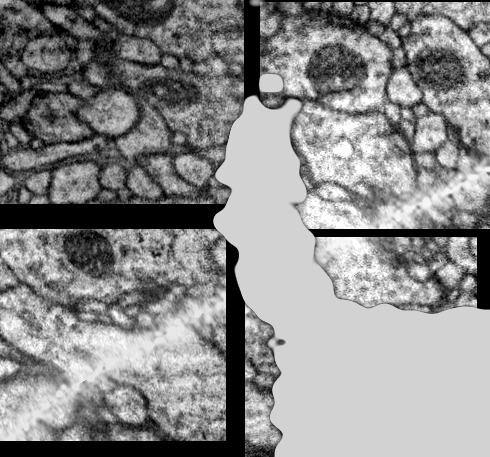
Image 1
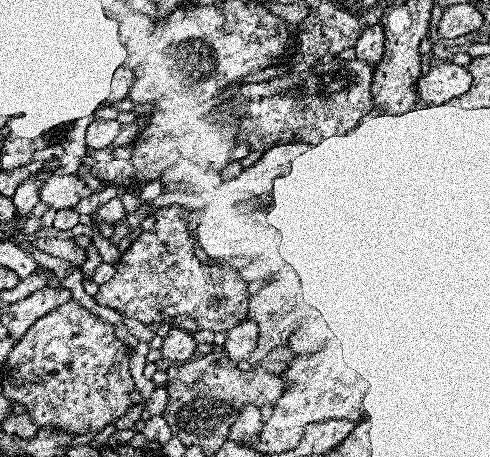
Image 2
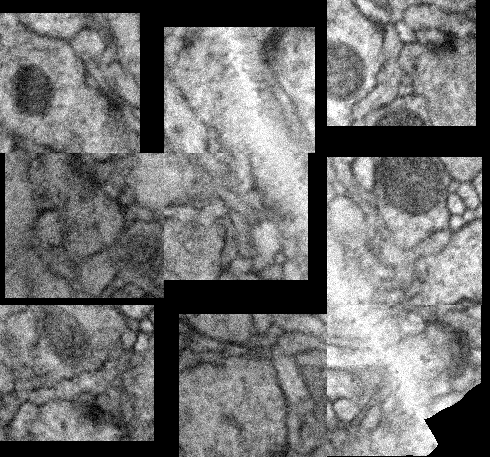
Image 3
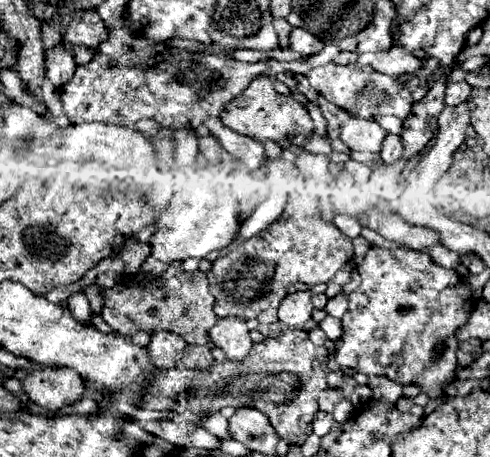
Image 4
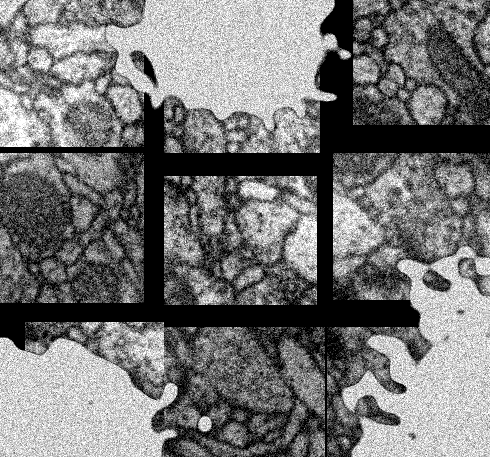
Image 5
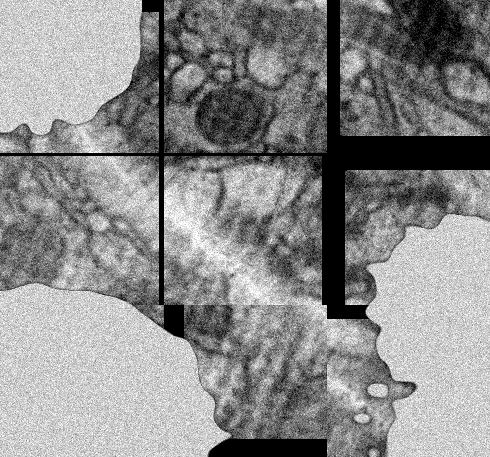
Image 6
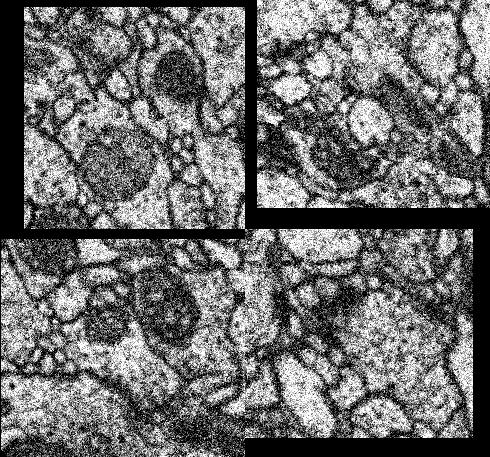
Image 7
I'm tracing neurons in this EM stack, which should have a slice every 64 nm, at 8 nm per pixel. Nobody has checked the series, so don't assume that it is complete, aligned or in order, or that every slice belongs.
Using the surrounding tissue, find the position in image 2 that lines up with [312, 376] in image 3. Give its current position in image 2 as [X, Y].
[31, 286]

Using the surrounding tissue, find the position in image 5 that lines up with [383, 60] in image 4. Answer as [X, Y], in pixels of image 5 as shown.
[53, 135]

